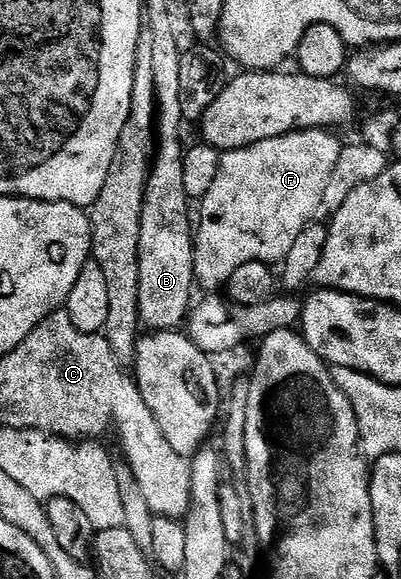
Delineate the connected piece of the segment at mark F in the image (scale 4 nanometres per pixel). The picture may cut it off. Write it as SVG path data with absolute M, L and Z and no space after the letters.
M323 128L301 130L294 134L286 134L280 138L270 138L240 150L228 150L220 157L217 180L213 180L213 188L209 188L207 195L201 199L200 206L203 207L199 210L199 218L197 214L197 225L193 230L195 239L195 280L200 287L204 286L205 289L211 290L207 292L219 292L226 287L229 276L233 276L233 272L237 272L237 268L241 268L243 264L249 264L250 262L282 263L284 256L289 252L289 248L293 248L293 240L297 240L297 236L301 236L301 232L305 227L310 226L316 215L320 213L322 197L325 196L326 185L329 184L330 176L338 164L341 149L341 142L338 142L331 134L334 133Z

